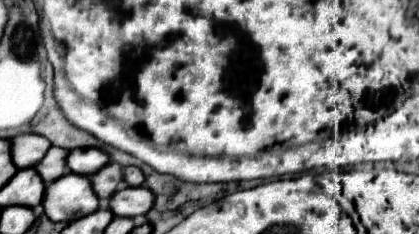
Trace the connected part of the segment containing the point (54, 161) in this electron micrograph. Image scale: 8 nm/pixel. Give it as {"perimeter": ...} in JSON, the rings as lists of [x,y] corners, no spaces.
{"perimeter":[[[53,146],[47,156],[35,166],[35,170],[39,172],[39,176],[43,178],[45,184],[51,184],[55,178],[59,178],[61,174],[67,174],[69,168],[65,168],[65,156],[69,152],[65,148],[57,148]]]}

